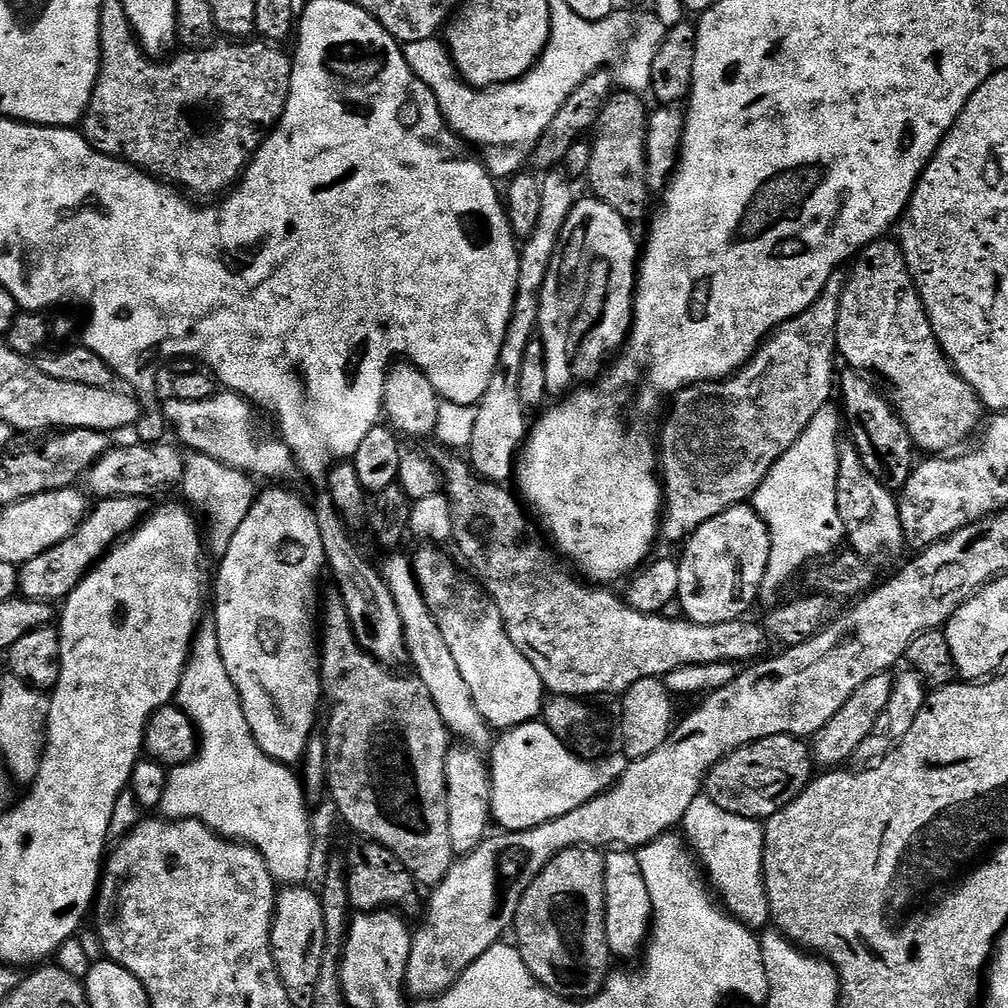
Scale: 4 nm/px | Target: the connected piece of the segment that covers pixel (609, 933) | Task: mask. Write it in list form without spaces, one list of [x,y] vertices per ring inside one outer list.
[[[612,850],[604,858],[604,925],[606,942],[613,957],[632,960],[643,953],[652,927],[652,903],[650,892],[646,890],[646,878],[642,878],[642,866],[636,852],[632,850]]]

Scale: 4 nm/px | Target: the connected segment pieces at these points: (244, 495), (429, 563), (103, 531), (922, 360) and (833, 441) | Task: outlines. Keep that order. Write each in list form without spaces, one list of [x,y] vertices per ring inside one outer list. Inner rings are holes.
[[[192,452],[184,456],[183,488],[185,496],[183,499],[189,505],[197,504],[208,515],[207,547],[208,544],[212,547],[212,552],[216,558],[223,558],[238,530],[238,526],[242,526],[242,522],[246,522],[246,514],[250,514],[252,504],[258,495],[257,481],[206,454]]]
[[[420,547],[424,548],[411,557],[412,571],[438,630],[442,630],[442,638],[446,638],[446,646],[450,646],[450,654],[454,654],[462,679],[470,686],[478,714],[496,730],[535,721],[541,715],[546,689],[542,678],[538,678],[538,670],[534,670],[534,666],[522,658],[522,650],[510,642],[498,606],[475,579],[463,580],[461,569],[456,569],[451,558],[439,552],[439,547]]]
[[[105,496],[97,499],[74,534],[66,538],[66,542],[58,542],[58,546],[46,550],[46,554],[38,554],[38,558],[30,558],[30,562],[19,565],[19,595],[26,600],[63,601],[104,559],[109,549],[140,527],[149,515],[148,504],[149,501],[143,496]]]
[[[881,238],[860,249],[851,261],[852,273],[847,273],[838,306],[836,323],[836,350],[841,361],[849,369],[871,378],[895,410],[913,445],[924,454],[948,454],[972,431],[981,427],[982,405],[976,393],[957,374],[948,361],[948,355],[940,348],[938,338],[928,321],[924,303],[916,293],[916,283],[904,261],[904,252],[895,239]]]
[[[835,407],[818,410],[818,414],[810,418],[806,430],[802,430],[798,442],[774,462],[751,498],[752,507],[768,525],[772,543],[769,577],[792,576],[800,567],[803,569],[821,558],[831,557],[841,547],[840,540],[842,544],[845,539],[844,523],[836,505],[841,426]]]

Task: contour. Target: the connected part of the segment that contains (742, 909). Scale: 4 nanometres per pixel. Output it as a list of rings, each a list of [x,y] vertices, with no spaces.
[[[701,794],[688,807],[682,830],[711,887],[726,902],[725,909],[752,930],[767,927],[771,916],[763,885],[763,825],[757,820],[730,814],[710,801],[708,796]]]

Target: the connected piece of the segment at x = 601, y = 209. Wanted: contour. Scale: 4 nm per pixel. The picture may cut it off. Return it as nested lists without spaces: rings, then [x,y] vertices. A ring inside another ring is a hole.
[[[577,199],[573,203],[566,218],[566,226],[562,226],[554,258],[550,258],[546,282],[542,282],[538,339],[544,343],[546,358],[544,386],[556,398],[563,397],[577,386],[595,381],[601,375],[599,372],[604,359],[627,341],[632,326],[632,306],[638,275],[638,240],[636,244],[631,230],[628,229],[631,228],[629,221],[621,218],[616,210],[610,210],[610,206],[606,206],[606,202],[601,200],[587,199]]]

